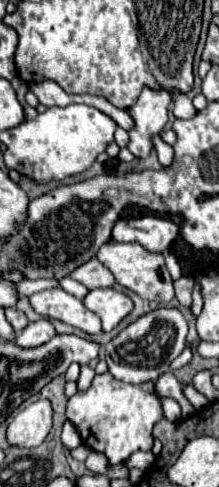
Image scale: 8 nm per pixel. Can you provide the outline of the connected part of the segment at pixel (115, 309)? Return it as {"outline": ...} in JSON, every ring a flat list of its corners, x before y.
{"outline":[[91,289,83,305,101,317,103,331,111,331,133,309,133,301,115,289]]}

